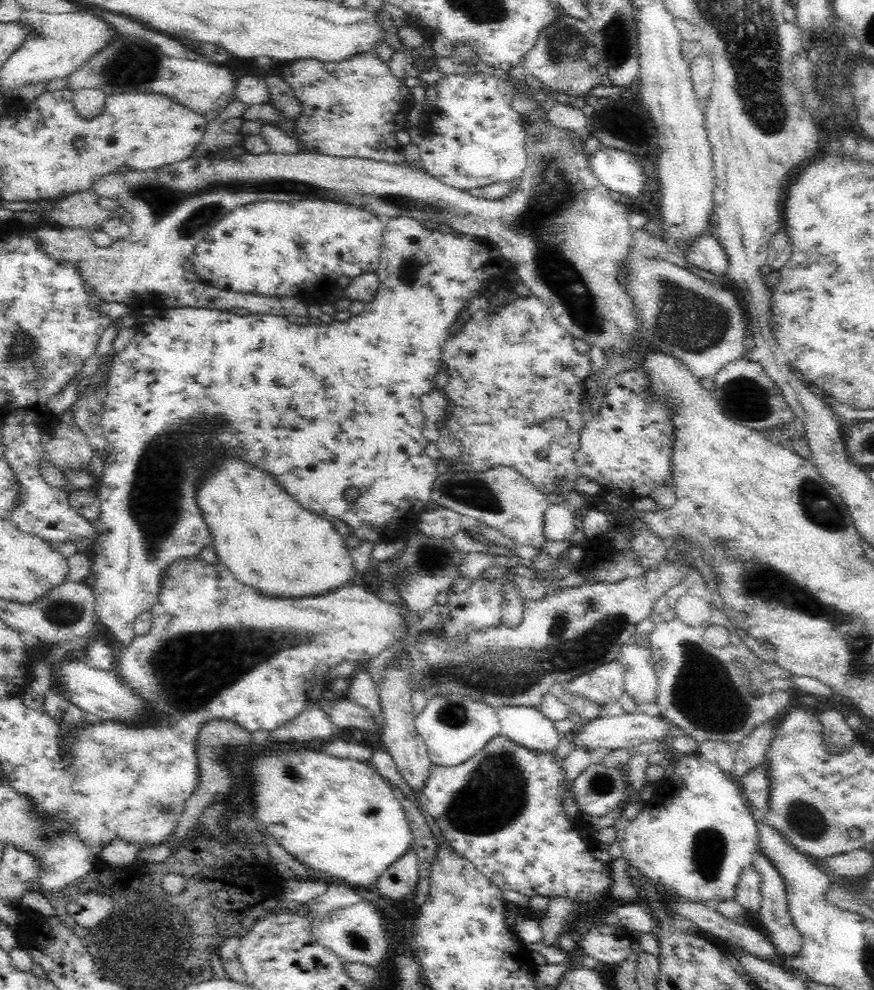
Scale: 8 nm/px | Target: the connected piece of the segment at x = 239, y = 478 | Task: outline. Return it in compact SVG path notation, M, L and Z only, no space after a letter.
M238 456L222 460L216 470L206 476L198 490L198 506L204 514L204 522L212 532L212 542L222 564L226 564L232 574L246 586L256 588L266 596L278 598L304 598L320 596L346 584L352 584L356 573L353 558L344 544L344 538L336 534L334 524L300 508L292 496L276 484L270 474L258 470Z

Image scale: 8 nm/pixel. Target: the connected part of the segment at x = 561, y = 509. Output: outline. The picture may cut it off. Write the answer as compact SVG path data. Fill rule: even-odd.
M551 504L544 515L544 538L552 542L568 540L572 543L578 540L578 530L574 519L576 510L559 504Z

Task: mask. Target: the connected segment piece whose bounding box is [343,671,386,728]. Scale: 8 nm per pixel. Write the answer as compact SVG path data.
M368 671L352 674L350 688L348 688L343 697L371 710L375 721L381 728L386 724L386 719L382 714L378 684L370 677Z

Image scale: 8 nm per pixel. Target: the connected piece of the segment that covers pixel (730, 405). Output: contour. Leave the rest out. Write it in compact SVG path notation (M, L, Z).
M745 356L723 366L708 384L716 393L723 413L735 424L764 432L772 431L795 419L782 389L764 372L762 365Z

